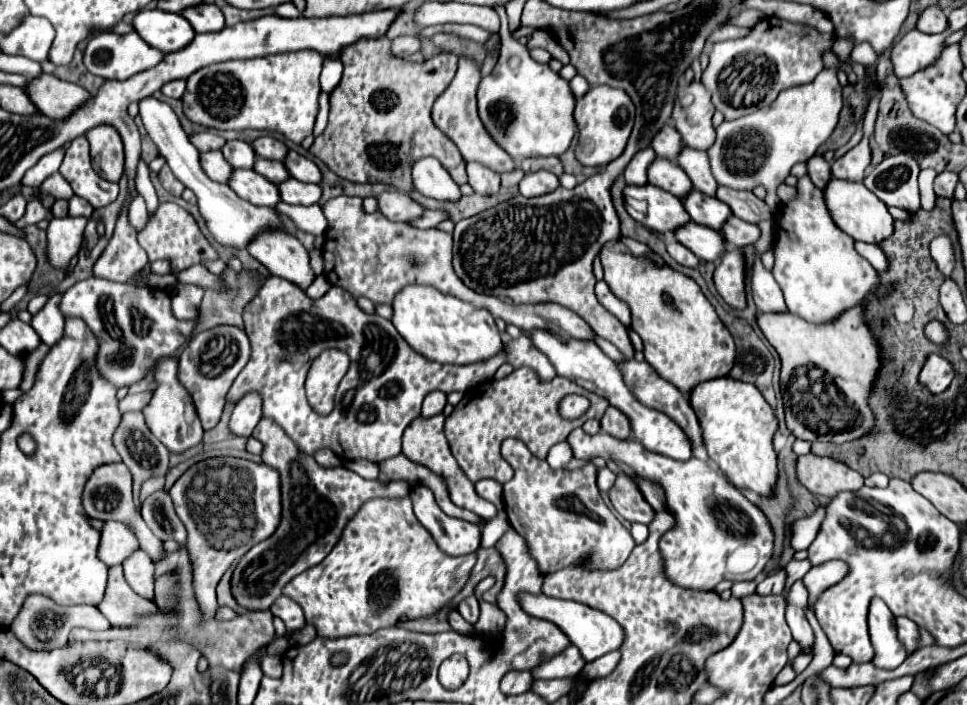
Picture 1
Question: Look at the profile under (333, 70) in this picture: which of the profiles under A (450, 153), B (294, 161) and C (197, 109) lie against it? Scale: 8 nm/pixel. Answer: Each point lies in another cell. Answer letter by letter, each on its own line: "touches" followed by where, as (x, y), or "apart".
A: touches (341, 75)
B: apart
C: touches (320, 74)

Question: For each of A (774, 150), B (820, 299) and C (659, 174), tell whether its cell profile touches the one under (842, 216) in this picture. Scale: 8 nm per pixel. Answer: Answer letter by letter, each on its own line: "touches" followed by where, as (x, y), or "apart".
A: apart
B: touches (834, 220)
C: apart

